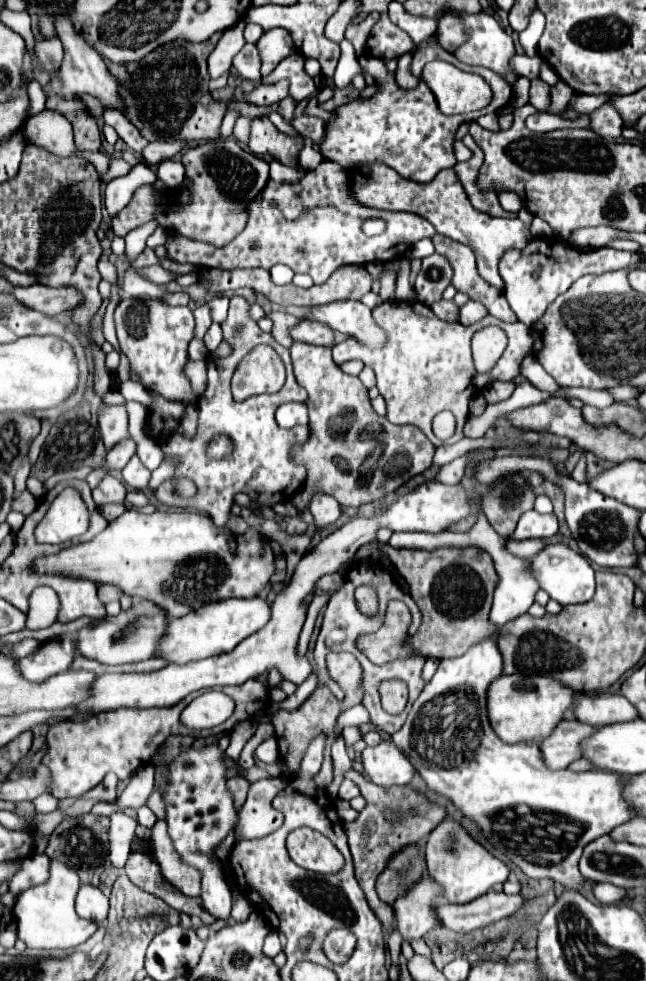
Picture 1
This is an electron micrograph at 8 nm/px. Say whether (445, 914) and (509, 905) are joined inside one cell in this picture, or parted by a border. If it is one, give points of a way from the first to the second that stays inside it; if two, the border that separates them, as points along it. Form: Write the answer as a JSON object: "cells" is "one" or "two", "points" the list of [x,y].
{"cells":"one","points":[[450,919],[480,919]]}

